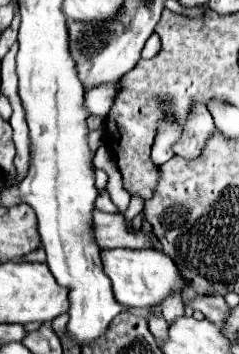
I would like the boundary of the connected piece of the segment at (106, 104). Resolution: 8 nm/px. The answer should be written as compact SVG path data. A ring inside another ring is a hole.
M114 83L86 91L86 95L84 95L84 109L86 109L86 113L90 117L96 117L96 115L98 117L106 117L110 107L112 107L116 91L118 89L116 89Z

